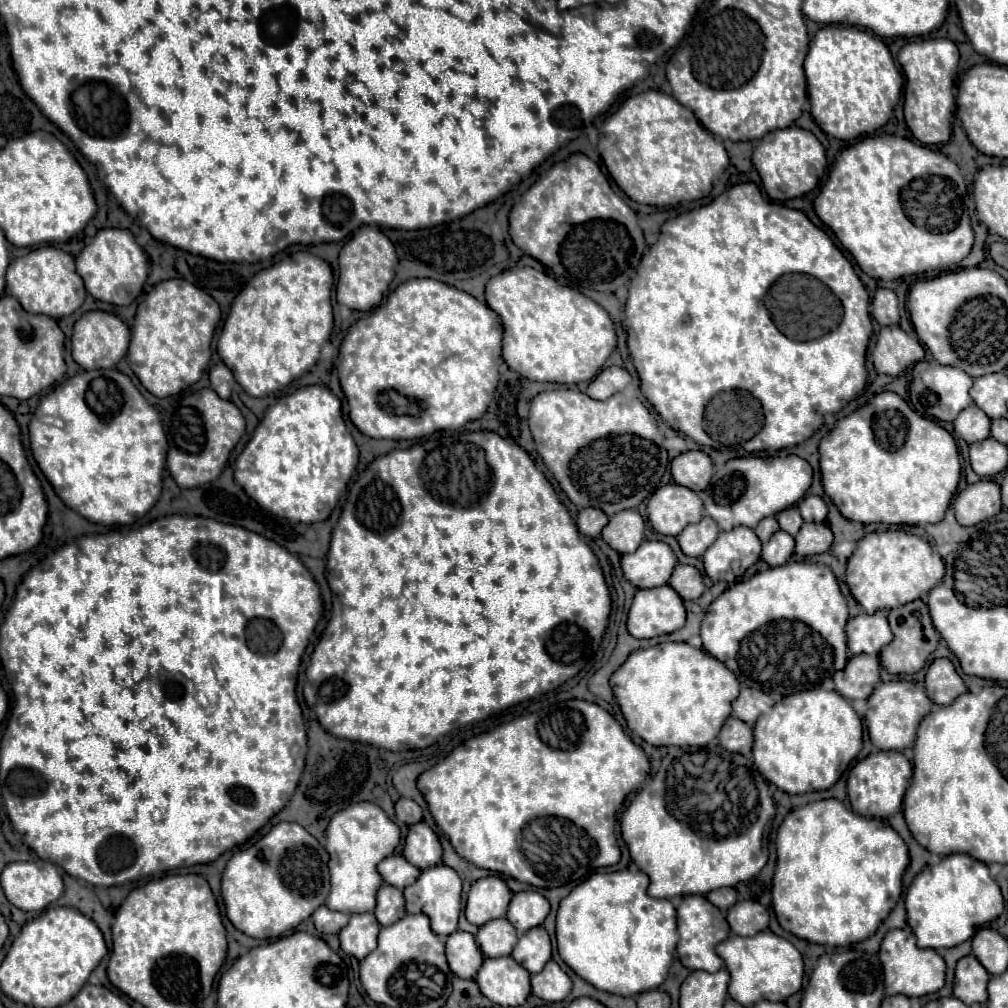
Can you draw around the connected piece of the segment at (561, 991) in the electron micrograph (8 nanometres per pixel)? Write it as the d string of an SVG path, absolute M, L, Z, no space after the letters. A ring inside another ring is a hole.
M548 961L540 973L532 975L532 993L546 1003L564 1001L570 989L572 989L572 981L558 967L556 961Z

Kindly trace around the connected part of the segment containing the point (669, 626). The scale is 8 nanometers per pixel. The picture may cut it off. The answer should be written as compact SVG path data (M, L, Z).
M670 585L638 589L628 611L628 633L636 639L652 639L678 631L684 621L684 603Z

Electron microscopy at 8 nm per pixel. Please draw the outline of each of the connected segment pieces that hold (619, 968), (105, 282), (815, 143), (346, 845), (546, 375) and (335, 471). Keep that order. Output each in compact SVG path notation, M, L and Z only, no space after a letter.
M616 871L594 873L580 883L568 897L560 901L556 915L556 941L562 961L584 981L600 991L608 991L622 997L634 997L654 987L660 987L672 965L678 933L676 933L676 909L668 899L652 899L646 893L648 875L642 871Z
M102 229L96 233L92 243L88 243L76 257L76 271L84 279L86 291L98 299L112 305L130 305L142 291L148 277L148 259L138 247L130 231L124 229Z
M788 127L764 135L754 147L752 163L762 177L762 185L768 197L774 201L786 201L800 197L816 187L818 179L824 175L826 169L826 155L824 147L810 131L800 127Z
M352 803L350 807L338 811L328 829L326 829L326 849L330 855L330 895L326 907L332 911L348 911L348 913L366 913L376 907L376 889L384 883L380 873L376 873L376 865L392 855L394 847L400 841L400 829L394 821L386 817L386 813L374 803Z
M532 267L506 269L492 277L486 285L486 303L494 313L500 315L504 325L502 357L506 365L530 381L554 381L566 385L590 381L600 373L602 365L616 347L614 323L598 303L572 287L560 285L556 279Z
M308 385L276 403L236 461L234 477L266 511L298 523L328 519L358 463L358 447L342 419L340 399L326 385Z

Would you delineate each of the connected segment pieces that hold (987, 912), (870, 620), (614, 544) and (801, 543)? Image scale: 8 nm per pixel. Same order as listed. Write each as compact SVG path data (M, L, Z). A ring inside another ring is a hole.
M956 853L942 857L938 865L924 867L912 881L906 893L906 917L922 949L956 947L972 935L998 919L1004 911L1000 887L990 877L988 867L970 855Z
M876 611L874 615L862 613L846 623L848 651L852 655L868 653L878 655L884 645L892 641L892 631L888 627L886 611Z
M634 509L616 513L616 517L612 517L604 527L602 539L620 555L634 553L644 541L644 519Z
M804 523L796 535L794 553L800 557L810 557L816 553L826 553L832 545L832 531L824 523Z

